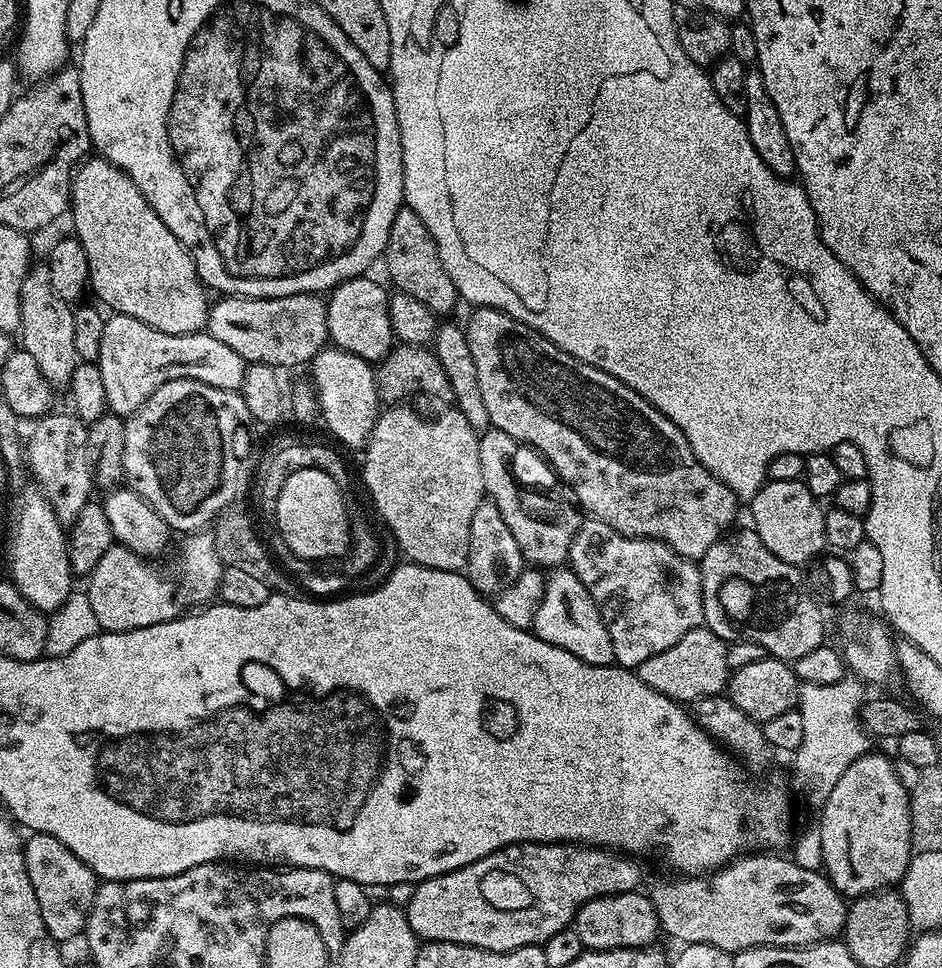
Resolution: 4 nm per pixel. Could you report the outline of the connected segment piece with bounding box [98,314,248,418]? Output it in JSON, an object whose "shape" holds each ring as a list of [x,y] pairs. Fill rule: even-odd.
{"shape":[[[112,314],[105,319],[104,329],[102,330],[102,354],[98,361],[102,370],[102,383],[106,386],[106,402],[108,412],[113,416],[123,416],[125,418],[135,414],[166,382],[175,380],[197,380],[206,382],[206,386],[218,386],[218,390],[230,390],[239,392],[244,375],[248,369],[248,364],[242,358],[242,354],[230,350],[226,342],[218,342],[207,330],[202,332],[191,332],[190,334],[166,334],[162,330],[154,330],[154,326],[146,326],[138,318]]]}

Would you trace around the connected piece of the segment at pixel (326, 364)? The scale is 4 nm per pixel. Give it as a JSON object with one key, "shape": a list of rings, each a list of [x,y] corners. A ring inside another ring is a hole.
{"shape":[[[335,346],[325,347],[312,359],[311,383],[314,385],[318,416],[324,419],[328,432],[348,448],[363,449],[372,437],[376,417],[382,405],[376,393],[376,374],[369,361]]]}

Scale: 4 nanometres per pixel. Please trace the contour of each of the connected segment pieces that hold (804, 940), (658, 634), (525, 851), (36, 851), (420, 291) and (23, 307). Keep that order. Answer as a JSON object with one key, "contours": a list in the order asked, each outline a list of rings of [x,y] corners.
{"contours":[[[[745,854],[730,864],[725,864],[716,871],[699,876],[690,876],[687,874],[677,875],[676,880],[664,880],[661,884],[656,884],[650,891],[650,899],[652,908],[656,911],[656,917],[660,923],[661,933],[666,937],[673,936],[674,939],[680,940],[681,945],[686,944],[705,944],[706,946],[718,946],[718,950],[723,952],[745,952],[748,948],[804,948],[807,944],[816,944],[820,940],[834,940],[843,933],[844,923],[846,922],[846,914],[848,913],[848,904],[845,897],[840,895],[840,891],[828,881],[823,871],[815,872],[814,870],[802,870],[802,866],[798,866],[796,861],[791,858],[776,856],[780,854]]],[[[584,518],[581,519],[580,529],[574,534],[574,542],[570,542],[567,563],[578,582],[582,582],[586,590],[590,590],[594,606],[598,606],[598,614],[602,614],[606,634],[610,634],[610,643],[614,646],[614,661],[621,668],[636,669],[639,664],[646,662],[646,658],[654,658],[654,654],[670,650],[670,646],[674,646],[674,642],[678,642],[682,634],[690,634],[690,630],[704,624],[699,567],[662,542],[623,536],[618,534],[618,530],[614,530],[614,526],[606,526],[606,522]]],[[[511,844],[464,868],[419,881],[406,909],[408,921],[416,937],[424,942],[454,942],[491,952],[509,952],[535,944],[543,946],[558,930],[569,927],[580,907],[595,896],[637,891],[644,872],[636,860],[639,859],[615,850],[583,844]]],[[[41,832],[31,833],[25,839],[24,857],[46,930],[58,942],[79,937],[88,925],[88,911],[92,908],[98,887],[98,878],[92,873],[92,868],[86,866],[86,862],[82,862],[82,858],[75,856],[66,846],[62,846],[58,838]]],[[[401,206],[398,214],[394,214],[394,222],[390,222],[390,238],[384,247],[382,264],[388,267],[388,276],[399,291],[418,298],[437,317],[447,317],[444,315],[458,305],[456,287],[450,282],[450,274],[446,274],[446,266],[442,266],[442,258],[438,258],[438,246],[430,230],[426,230],[426,222],[407,206]]],[[[36,262],[31,265],[22,282],[20,291],[20,327],[18,344],[23,352],[30,354],[38,362],[38,370],[53,386],[67,386],[78,363],[74,350],[74,318],[69,301],[54,294],[50,282],[50,270],[47,263]]]]}

